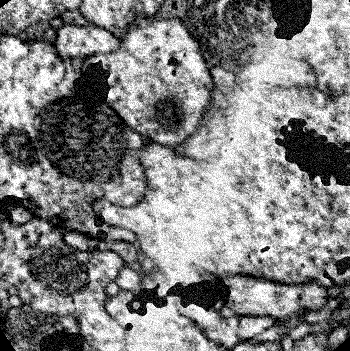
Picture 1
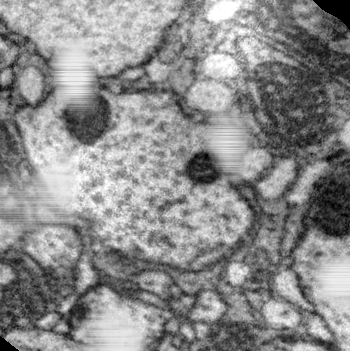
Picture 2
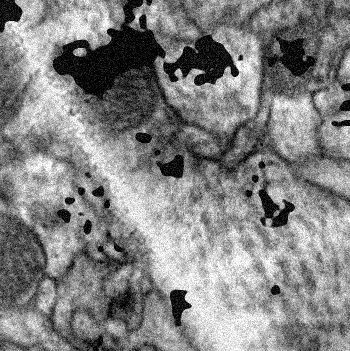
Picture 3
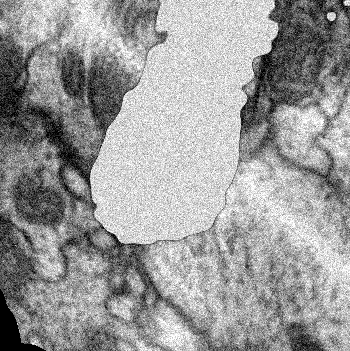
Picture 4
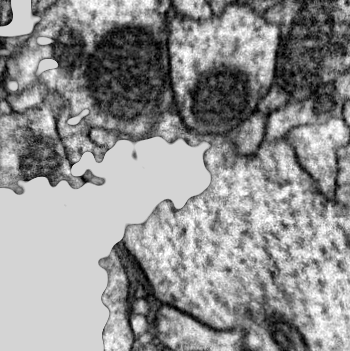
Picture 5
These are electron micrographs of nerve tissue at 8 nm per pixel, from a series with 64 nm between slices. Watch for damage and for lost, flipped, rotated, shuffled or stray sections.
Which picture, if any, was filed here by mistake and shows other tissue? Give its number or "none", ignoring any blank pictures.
2

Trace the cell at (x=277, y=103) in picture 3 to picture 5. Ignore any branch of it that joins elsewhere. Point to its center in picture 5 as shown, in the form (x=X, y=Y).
(x=317, y=147)

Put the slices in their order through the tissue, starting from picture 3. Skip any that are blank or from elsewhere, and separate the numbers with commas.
3, 4, 1, 5

